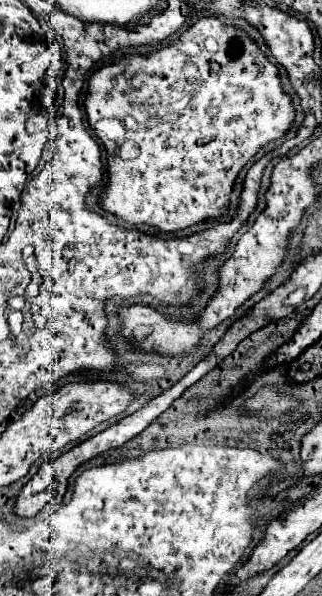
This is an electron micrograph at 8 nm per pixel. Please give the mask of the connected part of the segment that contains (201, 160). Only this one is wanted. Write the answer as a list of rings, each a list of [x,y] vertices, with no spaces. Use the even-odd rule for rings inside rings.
[[[215,17],[199,19],[185,33],[181,33],[181,37],[175,43],[171,43],[169,47],[153,51],[151,55],[127,55],[127,57],[117,59],[113,65],[105,65],[99,71],[95,71],[91,81],[89,81],[89,95],[85,99],[85,111],[87,111],[87,119],[89,119],[89,125],[91,125],[93,133],[101,139],[101,143],[107,151],[109,183],[103,191],[103,209],[127,219],[129,223],[155,225],[163,233],[171,233],[171,231],[179,231],[179,229],[197,225],[207,217],[221,217],[223,211],[229,205],[229,193],[231,193],[231,187],[233,187],[241,167],[259,151],[259,147],[279,139],[295,119],[291,99],[281,89],[281,83],[279,83],[279,77],[277,77],[277,67],[267,61],[263,51],[259,51],[259,47],[247,37],[247,33],[243,33],[235,27],[223,25]],[[167,115],[177,115],[177,121],[175,123],[161,123],[161,125],[151,127],[151,129],[145,127],[147,119],[167,117]]]

